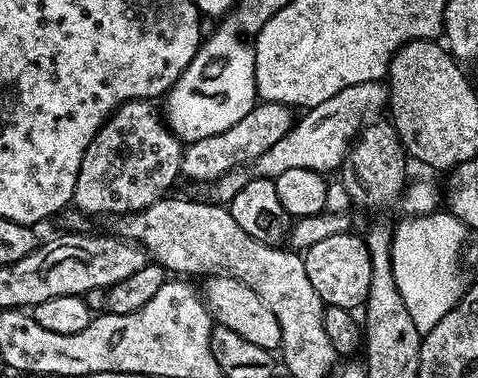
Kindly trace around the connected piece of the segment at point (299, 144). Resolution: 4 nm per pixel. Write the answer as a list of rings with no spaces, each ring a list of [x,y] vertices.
[[[383,82],[363,83],[362,85],[350,85],[342,89],[330,101],[322,101],[322,105],[309,107],[304,115],[293,122],[292,128],[270,149],[250,165],[250,171],[258,179],[277,179],[286,169],[310,169],[321,173],[335,172],[348,156],[352,148],[352,142],[360,134],[360,128],[369,122],[377,114],[380,106],[389,102],[388,93]]]

